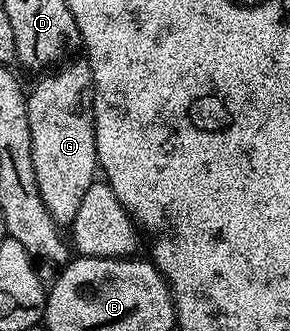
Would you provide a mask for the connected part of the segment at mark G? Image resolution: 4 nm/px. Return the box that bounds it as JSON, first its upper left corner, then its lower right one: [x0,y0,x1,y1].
[27,59,100,226]

